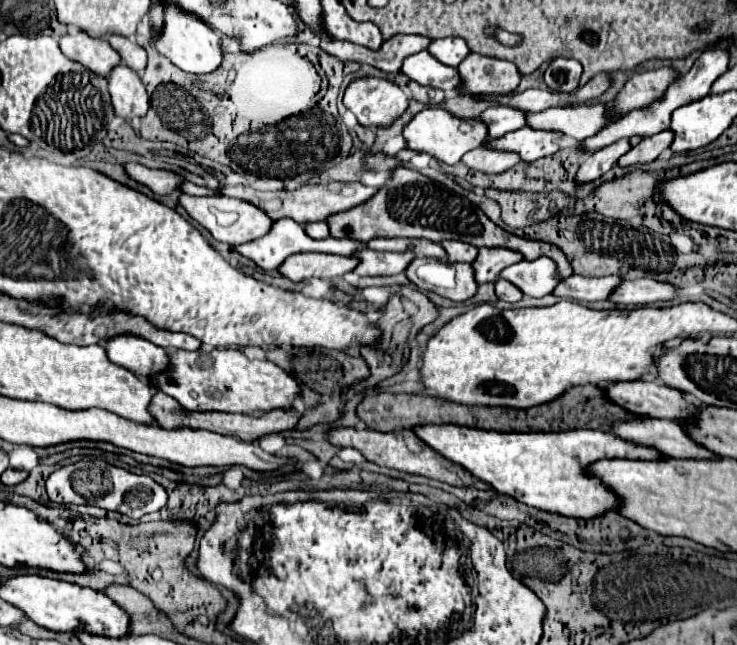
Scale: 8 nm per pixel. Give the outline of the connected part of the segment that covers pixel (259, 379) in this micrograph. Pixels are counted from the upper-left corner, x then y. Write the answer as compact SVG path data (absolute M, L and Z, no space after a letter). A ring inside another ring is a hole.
M202 349L198 351L172 351L170 361L174 367L166 375L156 375L152 385L156 391L168 393L182 407L190 411L224 411L250 415L254 411L268 413L272 409L292 409L300 395L298 381L278 365L260 359L248 359L240 349Z

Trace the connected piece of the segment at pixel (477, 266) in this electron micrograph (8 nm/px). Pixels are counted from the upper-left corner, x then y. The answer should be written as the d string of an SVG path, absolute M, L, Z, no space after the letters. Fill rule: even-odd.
M478 249L478 257L472 263L474 269L474 279L476 283L486 283L486 281L494 281L502 269L506 269L508 265L514 265L522 261L522 255L518 255L518 251L510 251L510 249Z

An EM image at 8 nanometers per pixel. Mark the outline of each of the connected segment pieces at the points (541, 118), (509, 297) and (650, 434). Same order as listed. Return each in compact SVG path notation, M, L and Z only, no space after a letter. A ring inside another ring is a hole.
M602 103L594 107L550 107L538 113L526 113L526 127L560 131L574 139L586 139L610 119L602 119Z
M498 279L496 281L496 297L500 301L508 301L508 303L514 303L514 301L520 301L522 299L522 291L518 291L512 283L504 281L504 279Z
M636 417L632 421L616 423L610 431L634 443L648 443L650 447L656 447L664 455L672 455L676 459L698 459L698 461L720 459L716 453L694 443L694 439L690 439L690 435L678 423Z

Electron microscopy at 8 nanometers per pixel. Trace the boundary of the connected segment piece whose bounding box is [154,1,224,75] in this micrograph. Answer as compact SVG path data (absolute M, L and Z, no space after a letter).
M166 1L166 31L162 31L162 39L158 39L158 43L154 45L176 67L194 75L212 73L220 69L224 61L224 47L220 35L216 31L210 31L210 27L206 27L204 23L198 23L198 19L194 19L192 15L182 15L182 11L178 11L178 7L170 5L168 1Z

